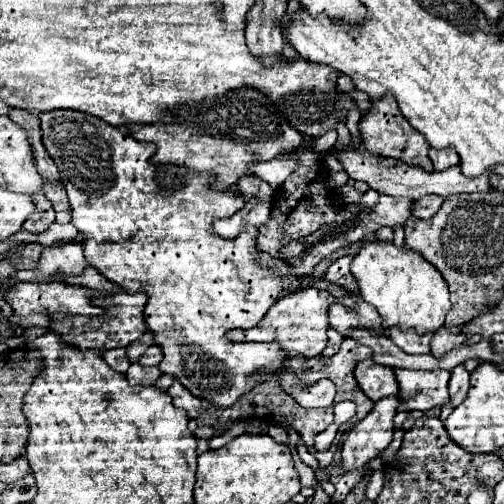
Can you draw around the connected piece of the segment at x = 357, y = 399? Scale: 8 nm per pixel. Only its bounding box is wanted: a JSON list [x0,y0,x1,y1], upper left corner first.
[294,338,374,424]

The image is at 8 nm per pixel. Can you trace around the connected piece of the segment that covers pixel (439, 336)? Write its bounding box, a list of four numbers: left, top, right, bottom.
[432,328,466,358]

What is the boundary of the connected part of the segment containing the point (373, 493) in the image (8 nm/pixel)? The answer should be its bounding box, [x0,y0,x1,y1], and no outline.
[366,468,384,502]

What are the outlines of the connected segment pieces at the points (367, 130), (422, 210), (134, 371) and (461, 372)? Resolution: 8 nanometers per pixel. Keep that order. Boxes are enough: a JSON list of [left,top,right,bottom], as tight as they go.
[[360,96,432,172],[414,194,444,218],[126,362,162,384],[450,364,468,408]]

